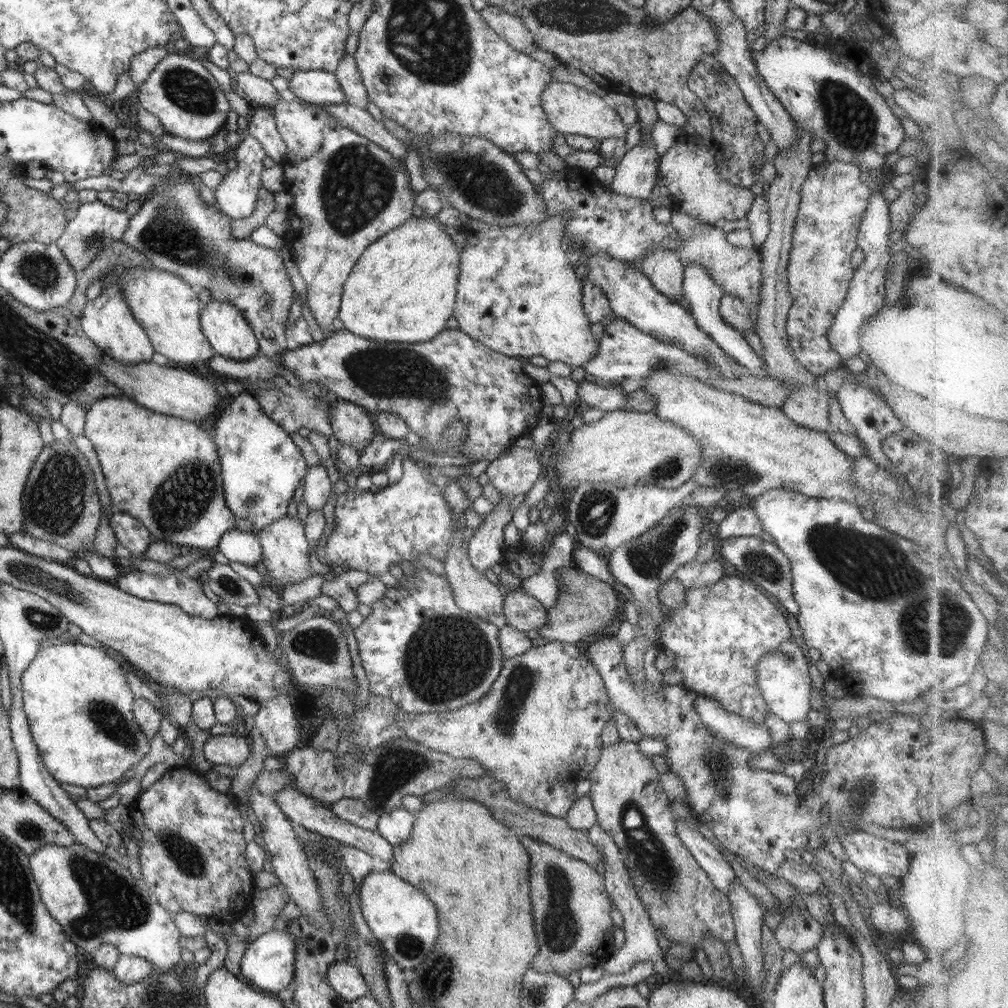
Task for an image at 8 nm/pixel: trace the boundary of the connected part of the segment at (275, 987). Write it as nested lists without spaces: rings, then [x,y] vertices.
[[[268,931],[256,937],[245,949],[240,960],[240,978],[256,990],[276,996],[284,991],[294,980],[295,946],[293,936],[284,931]]]

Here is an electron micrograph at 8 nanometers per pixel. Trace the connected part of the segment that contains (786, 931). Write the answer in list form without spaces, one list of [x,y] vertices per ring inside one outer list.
[[[805,907],[799,914],[785,912],[773,934],[784,951],[792,950],[801,955],[816,948],[824,929],[822,924],[811,917]]]

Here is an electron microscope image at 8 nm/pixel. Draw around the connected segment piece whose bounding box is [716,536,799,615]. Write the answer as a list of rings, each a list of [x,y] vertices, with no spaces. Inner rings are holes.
[[[736,536],[736,538],[726,538],[717,543],[717,557],[730,564],[730,566],[734,566],[740,574],[744,574],[749,581],[760,586],[772,598],[776,597],[777,602],[780,602],[790,614],[797,615],[799,613],[798,603],[793,597],[790,561],[778,549],[778,546],[774,543],[764,542],[760,537],[756,536]]]

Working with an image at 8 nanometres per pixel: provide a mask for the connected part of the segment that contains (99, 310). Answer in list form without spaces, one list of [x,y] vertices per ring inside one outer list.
[[[113,266],[103,276],[98,279],[104,281],[102,294],[94,301],[88,301],[82,318],[82,329],[87,333],[87,337],[92,339],[105,356],[114,358],[122,364],[136,364],[138,362],[150,362],[154,356],[154,347],[150,342],[146,331],[139,322],[132,316],[130,308],[126,306],[123,294],[119,287],[119,274],[122,267]]]

